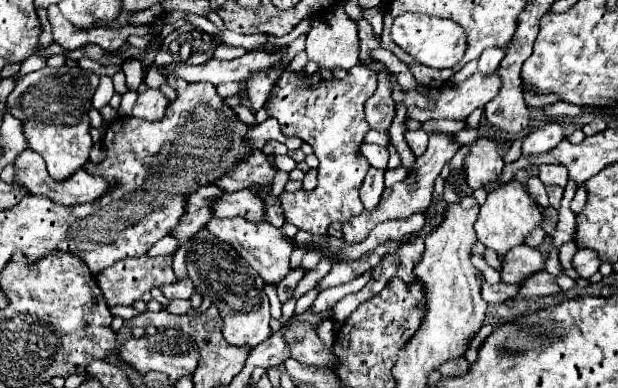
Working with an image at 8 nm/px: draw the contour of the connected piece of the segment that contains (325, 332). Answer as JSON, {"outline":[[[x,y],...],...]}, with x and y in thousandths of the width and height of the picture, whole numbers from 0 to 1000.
{"outline":[[[523,822],[523,832],[516,838],[513,858],[516,869],[523,874],[526,894],[539,894],[539,879],[542,879],[542,863],[539,863],[539,832],[532,832],[529,822]]]}

